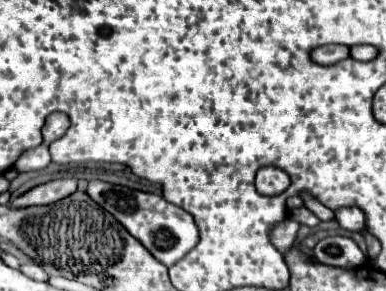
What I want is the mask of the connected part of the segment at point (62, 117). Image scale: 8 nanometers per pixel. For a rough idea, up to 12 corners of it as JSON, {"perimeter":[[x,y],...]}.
{"perimeter":[[61,112],[50,114],[42,134],[52,134],[52,142],[61,137],[70,120]]}

